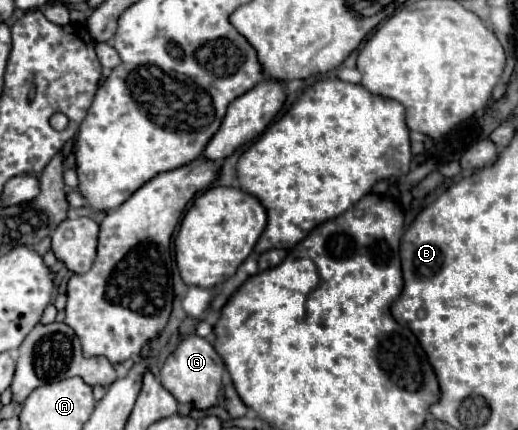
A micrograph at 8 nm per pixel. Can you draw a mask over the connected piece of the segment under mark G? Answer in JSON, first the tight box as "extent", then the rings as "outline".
{"extent":[160,334,224,410],"outline":[[[190,334],[182,340],[176,352],[172,352],[166,358],[160,370],[160,382],[162,386],[166,386],[166,390],[170,390],[170,394],[174,394],[174,398],[180,404],[192,402],[196,410],[208,410],[218,404],[218,396],[222,390],[222,374],[224,374],[224,362],[214,350],[214,346],[208,340]]]}

